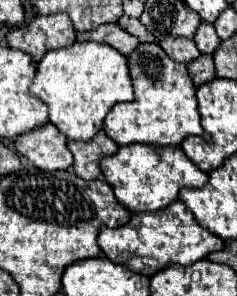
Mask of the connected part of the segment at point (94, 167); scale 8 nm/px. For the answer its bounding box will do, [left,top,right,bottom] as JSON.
[68,133,118,181]

